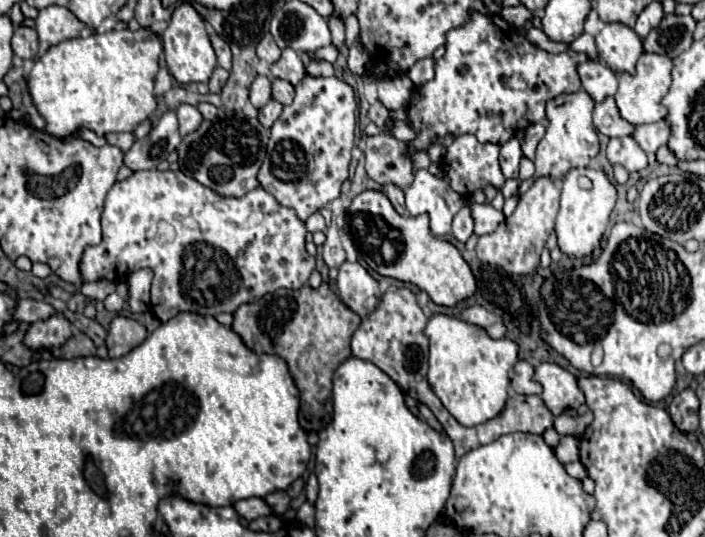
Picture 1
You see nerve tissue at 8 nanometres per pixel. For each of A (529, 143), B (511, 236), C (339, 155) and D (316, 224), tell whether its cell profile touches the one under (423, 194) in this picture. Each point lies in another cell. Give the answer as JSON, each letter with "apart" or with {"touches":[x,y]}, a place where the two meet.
{"A":"apart","B":"apart","C":"apart","D":"apart"}

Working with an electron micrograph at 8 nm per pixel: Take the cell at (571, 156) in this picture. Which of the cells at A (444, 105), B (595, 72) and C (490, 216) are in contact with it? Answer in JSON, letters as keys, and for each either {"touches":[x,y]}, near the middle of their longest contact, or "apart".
{"A":{"touches":[556,97]},"B":{"touches":[588,94]},"C":"apart"}

